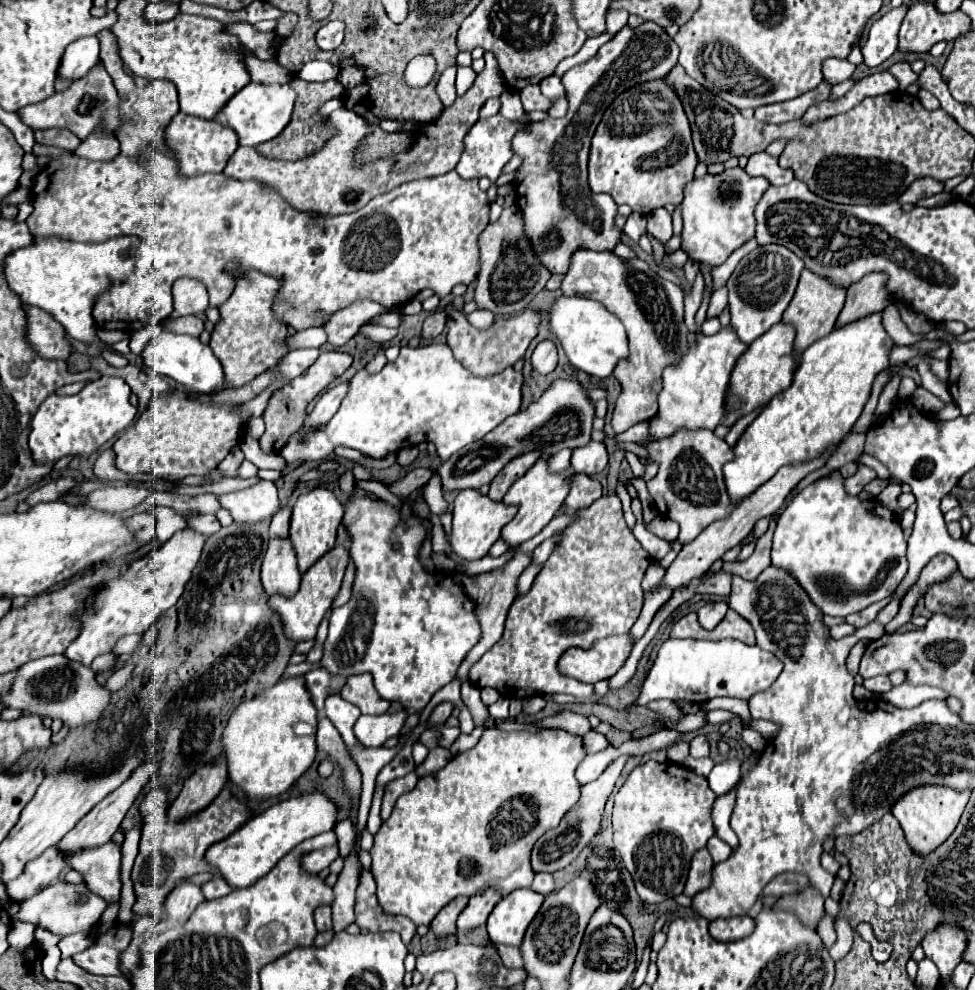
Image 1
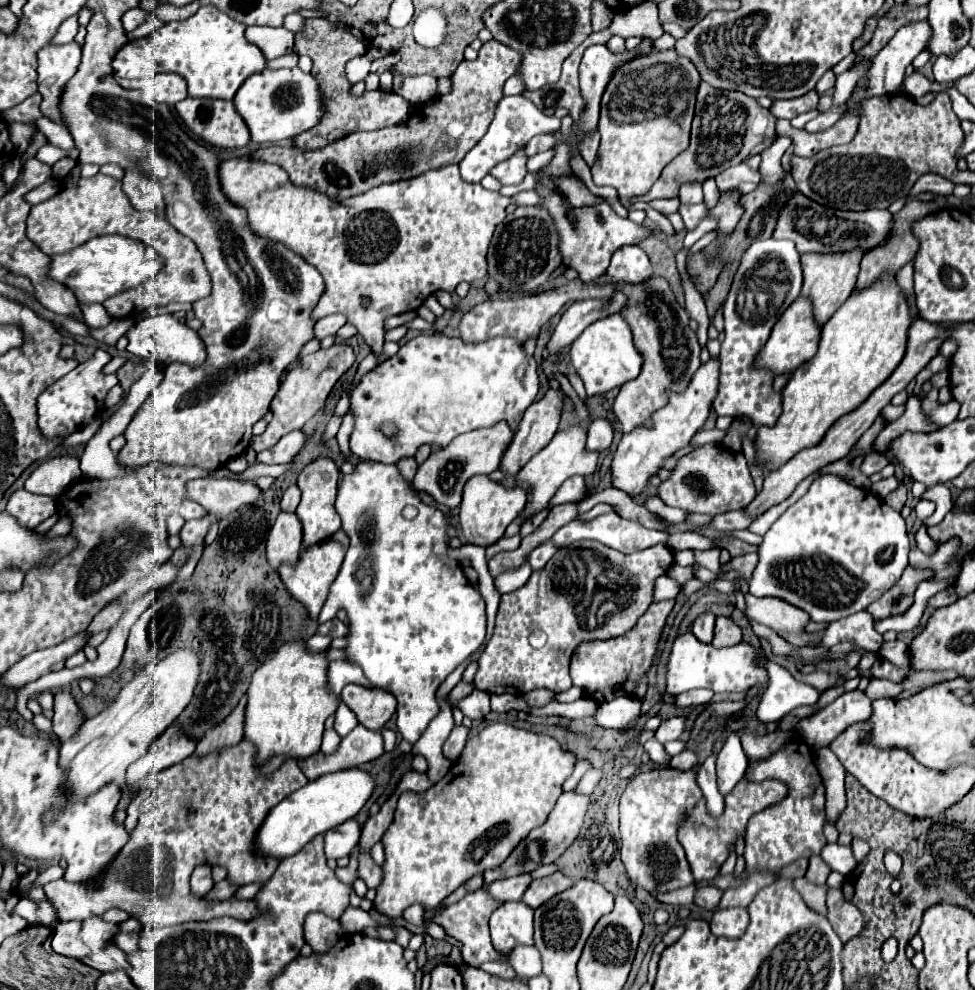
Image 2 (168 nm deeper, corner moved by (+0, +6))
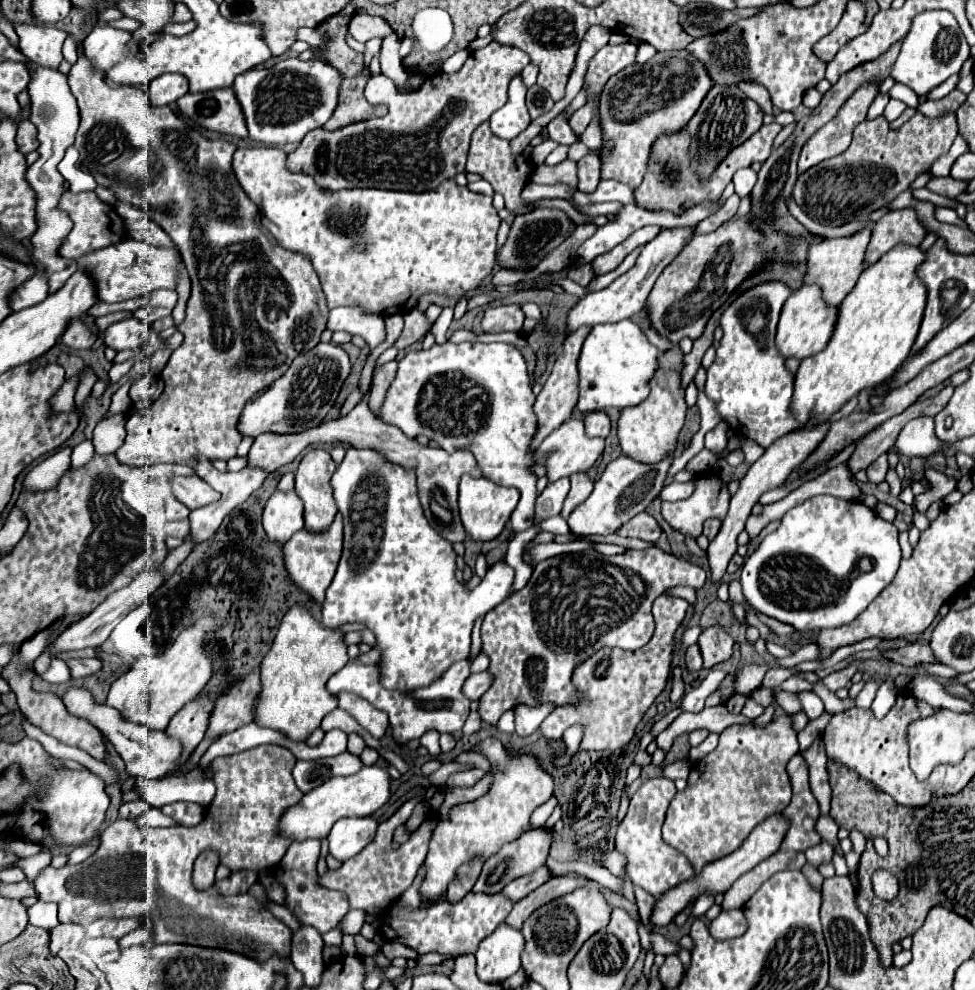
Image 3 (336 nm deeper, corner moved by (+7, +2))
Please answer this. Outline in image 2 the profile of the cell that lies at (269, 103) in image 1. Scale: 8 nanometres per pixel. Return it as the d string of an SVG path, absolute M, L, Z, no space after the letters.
M300 67L292 69L264 69L250 75L240 91L234 95L236 111L246 121L254 143L278 143L282 139L296 137L312 129L326 113L326 101L320 91L320 83L312 73L304 73Z

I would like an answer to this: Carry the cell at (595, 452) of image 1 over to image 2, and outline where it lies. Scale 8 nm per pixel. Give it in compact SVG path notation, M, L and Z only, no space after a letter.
M594 419L588 427L588 451L604 451L612 443L612 425L606 419Z

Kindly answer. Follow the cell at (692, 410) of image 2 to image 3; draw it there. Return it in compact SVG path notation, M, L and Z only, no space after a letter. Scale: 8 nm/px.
M673 453L661 459L659 463L641 463L631 459L629 455L619 455L615 461L611 461L599 481L595 481L593 493L573 509L567 523L575 535L611 535L615 533L623 523L627 523L637 513L645 511L645 507L659 495L663 481L667 477L667 471L671 467Z

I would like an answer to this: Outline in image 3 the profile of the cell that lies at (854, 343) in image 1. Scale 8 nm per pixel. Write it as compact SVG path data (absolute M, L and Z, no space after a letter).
M899 245L861 273L853 291L837 307L837 321L827 347L817 355L803 359L799 365L799 371L795 375L793 397L789 403L789 413L797 419L799 427L815 427L827 423L829 417L837 413L851 397L857 397L863 389L873 389L893 377L893 373L909 357L927 299L925 285L915 275L915 269L917 265L921 265L921 261L923 253L919 251L919 247Z

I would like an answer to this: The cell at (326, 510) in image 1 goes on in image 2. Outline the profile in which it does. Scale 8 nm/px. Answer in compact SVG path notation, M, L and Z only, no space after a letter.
M318 457L316 461L308 463L298 475L298 487L302 491L302 501L296 509L296 515L300 515L300 521L304 527L304 541L302 541L304 547L316 545L340 529L340 515L334 509L336 485L338 485L338 467L328 457Z

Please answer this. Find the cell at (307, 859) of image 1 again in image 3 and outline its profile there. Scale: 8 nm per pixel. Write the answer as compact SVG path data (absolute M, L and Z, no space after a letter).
M371 817L365 819L339 819L329 831L329 855L339 861L345 861L357 855L375 835L377 821Z

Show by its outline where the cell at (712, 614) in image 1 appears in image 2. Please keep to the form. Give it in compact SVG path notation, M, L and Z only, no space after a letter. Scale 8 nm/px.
M704 613L694 621L692 633L696 635L698 641L702 643L712 643L712 635L714 635L714 615L712 613Z

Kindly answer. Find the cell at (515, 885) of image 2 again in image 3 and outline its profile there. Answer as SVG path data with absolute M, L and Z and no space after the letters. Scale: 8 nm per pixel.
M539 867L535 873L507 883L501 893L515 903L515 901L523 899L525 895L529 895L533 889L537 889L539 885L543 885L547 879L551 879L551 871L547 867Z

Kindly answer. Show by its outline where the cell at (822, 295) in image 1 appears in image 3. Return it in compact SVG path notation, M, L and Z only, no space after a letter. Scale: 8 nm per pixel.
M863 229L851 237L825 239L823 243L815 243L809 247L807 273L803 277L803 283L819 285L827 305L841 303L847 297L847 293L855 287L861 271L865 269L865 247L869 243L869 235L871 235L871 229Z

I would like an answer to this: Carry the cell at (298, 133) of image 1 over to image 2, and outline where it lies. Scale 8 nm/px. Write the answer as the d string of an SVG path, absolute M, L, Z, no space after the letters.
M306 19L306 27L302 33L296 35L296 47L294 51L302 51L312 59L312 73L320 79L320 89L324 91L324 97L328 99L328 111L324 119L312 129L306 131L304 135L298 135L294 141L298 147L324 147L332 143L334 139L340 139L352 131L360 129L380 129L388 127L392 123L402 123L404 117L410 113L410 103L404 97L398 95L382 95L380 91L364 91L360 97L352 95L352 83L346 77L346 63L352 57L364 55L366 43L352 35L346 29L336 27L328 19Z

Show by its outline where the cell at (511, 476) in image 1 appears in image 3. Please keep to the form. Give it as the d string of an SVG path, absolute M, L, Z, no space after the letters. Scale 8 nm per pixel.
M581 327L579 331L573 331L573 333L567 335L563 353L557 357L549 379L545 381L541 393L537 395L537 401L535 401L535 407L533 407L535 415L537 415L537 433L533 437L533 447L539 447L541 441L549 433L553 433L563 421L567 421L571 417L571 411L577 403L577 355L581 351L581 343L585 341L585 333L589 333L589 327Z

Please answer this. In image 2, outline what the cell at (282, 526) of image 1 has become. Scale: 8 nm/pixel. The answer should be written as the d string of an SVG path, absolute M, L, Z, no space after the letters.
M290 485L286 491L284 491L284 497L280 501L282 505L282 511L294 511L300 503L300 489L298 485Z

